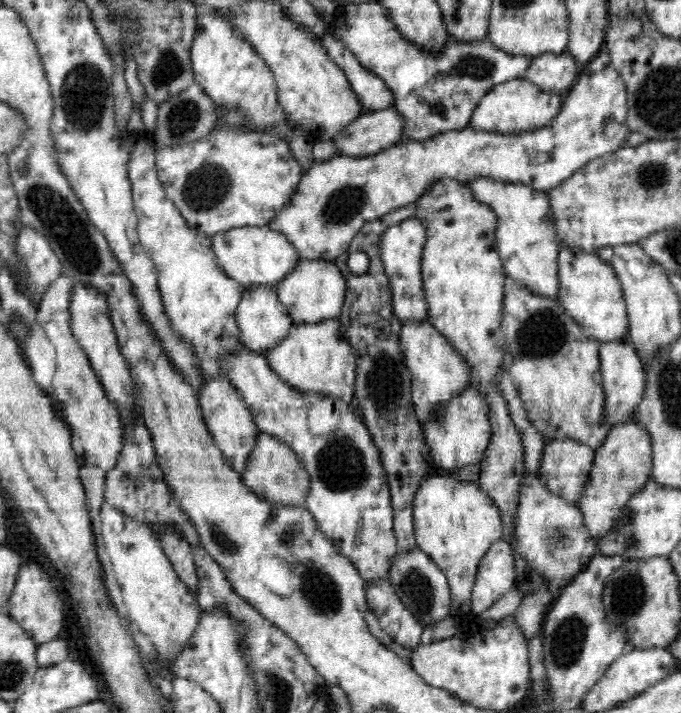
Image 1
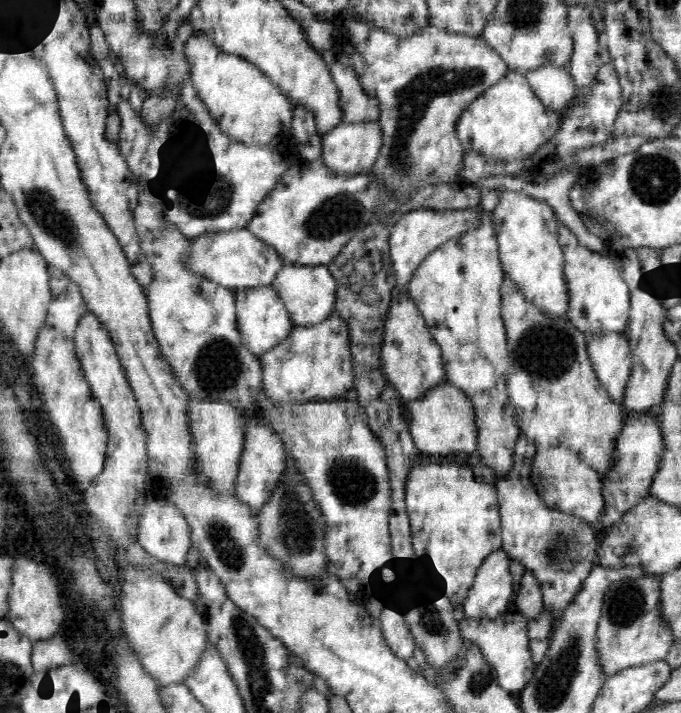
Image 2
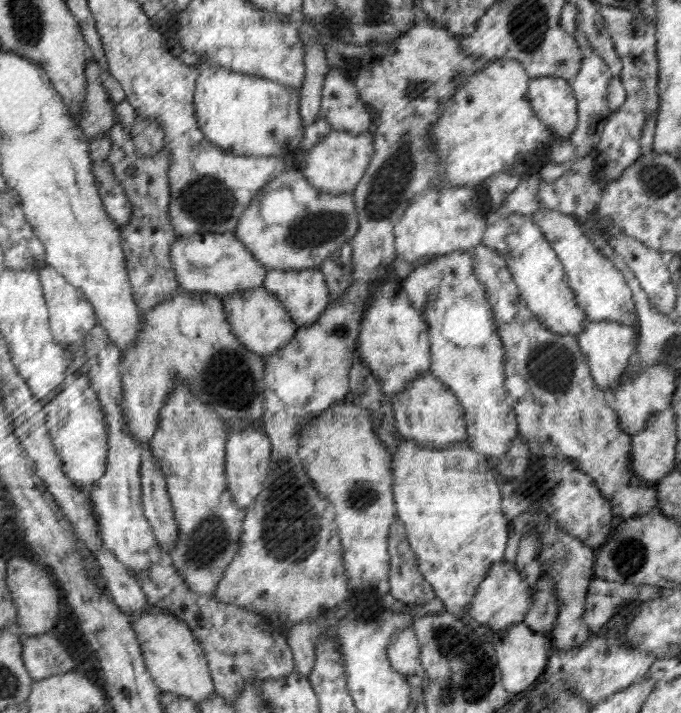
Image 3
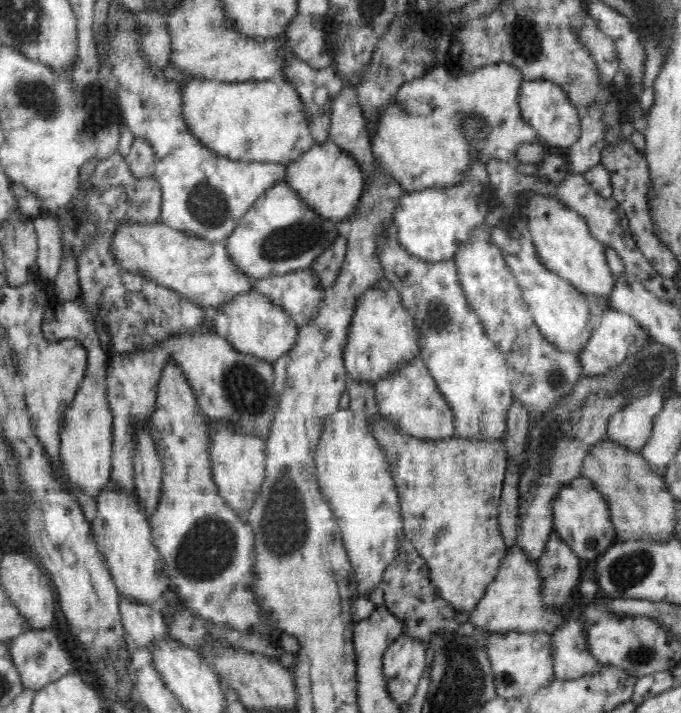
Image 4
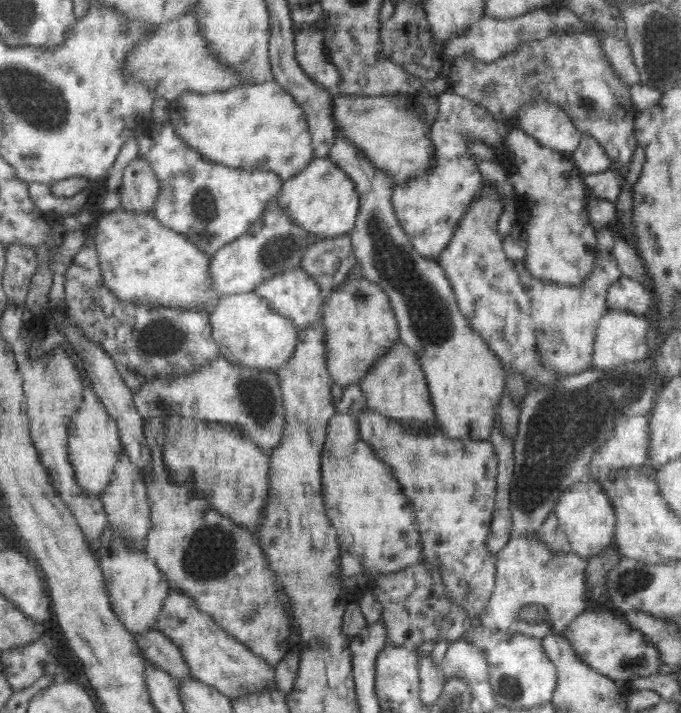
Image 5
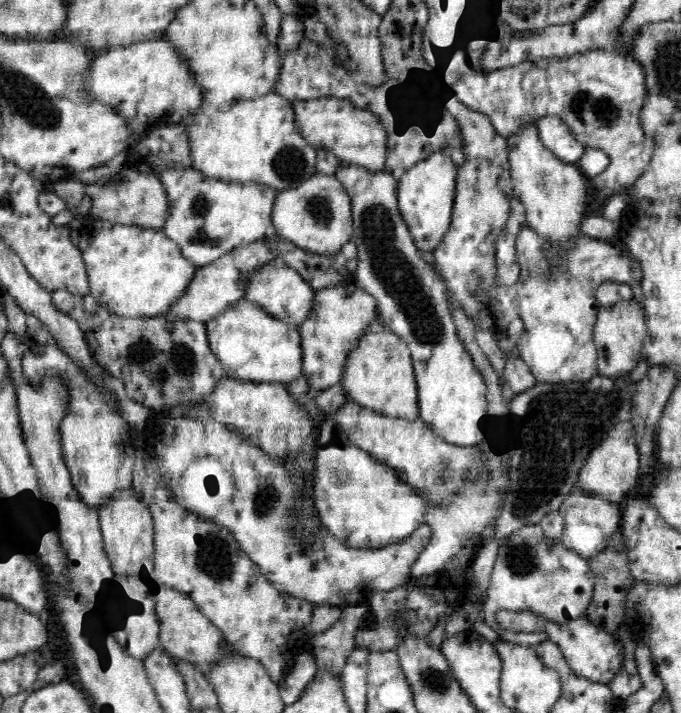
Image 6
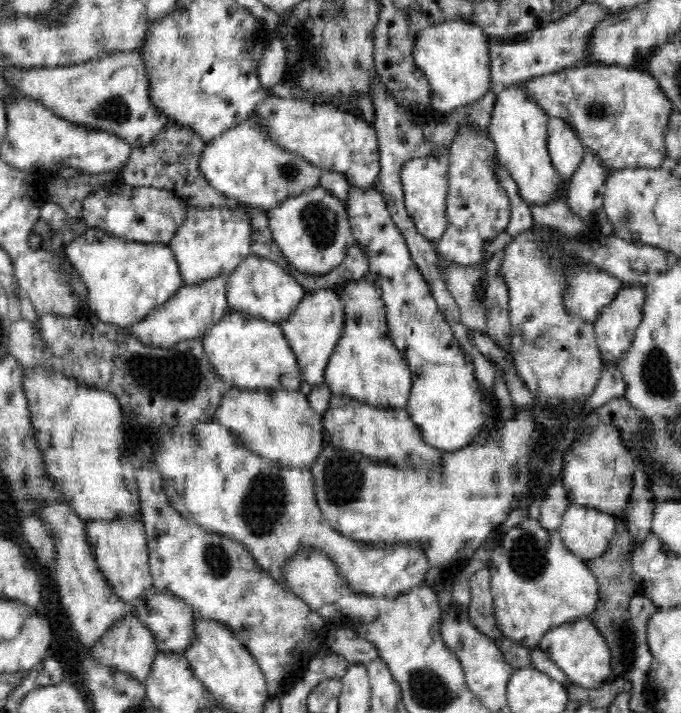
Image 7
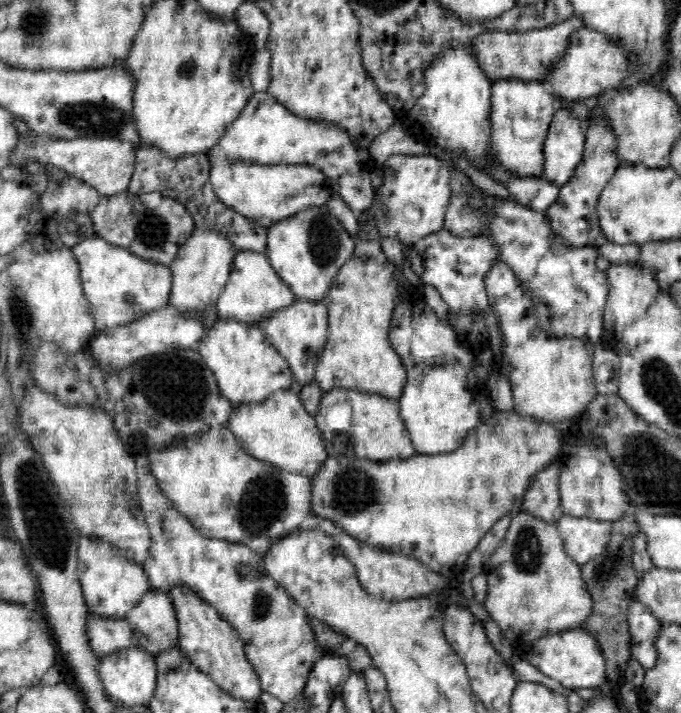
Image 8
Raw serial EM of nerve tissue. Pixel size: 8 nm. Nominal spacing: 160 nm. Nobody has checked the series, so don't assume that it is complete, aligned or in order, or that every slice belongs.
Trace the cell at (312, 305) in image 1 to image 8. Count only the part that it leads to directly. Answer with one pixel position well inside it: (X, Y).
(253, 291)

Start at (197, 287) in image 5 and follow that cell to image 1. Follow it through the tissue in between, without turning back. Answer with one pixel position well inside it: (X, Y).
(256, 256)

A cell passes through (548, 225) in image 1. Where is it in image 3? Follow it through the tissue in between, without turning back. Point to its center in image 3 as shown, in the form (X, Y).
(540, 275)

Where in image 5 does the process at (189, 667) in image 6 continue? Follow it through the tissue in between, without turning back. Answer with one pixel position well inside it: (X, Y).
(159, 650)

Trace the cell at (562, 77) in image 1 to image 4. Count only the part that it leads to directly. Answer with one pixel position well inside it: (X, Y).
(545, 106)

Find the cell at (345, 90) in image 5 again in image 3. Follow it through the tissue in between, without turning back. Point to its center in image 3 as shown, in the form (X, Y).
(373, 2)

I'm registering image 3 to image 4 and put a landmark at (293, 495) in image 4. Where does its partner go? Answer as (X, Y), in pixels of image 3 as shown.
(293, 495)

